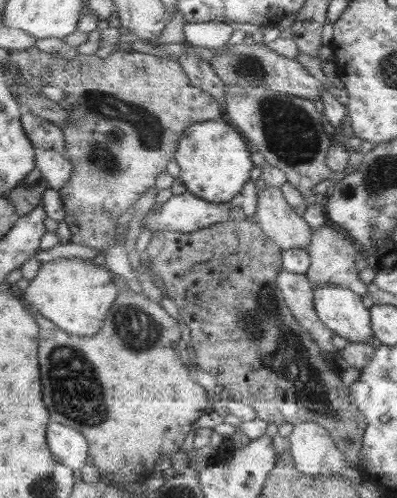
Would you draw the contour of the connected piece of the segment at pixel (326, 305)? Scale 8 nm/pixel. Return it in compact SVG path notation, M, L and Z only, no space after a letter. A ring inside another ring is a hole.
M336 284L319 285L314 289L314 299L319 318L331 329L337 331L339 336L346 338L349 342L365 343L369 336L374 335L370 308L363 304L363 298L357 291Z

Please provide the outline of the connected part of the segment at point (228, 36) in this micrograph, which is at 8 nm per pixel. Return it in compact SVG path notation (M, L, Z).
M217 21L185 23L185 41L195 44L195 47L217 49L238 39L238 33L231 28L230 23Z

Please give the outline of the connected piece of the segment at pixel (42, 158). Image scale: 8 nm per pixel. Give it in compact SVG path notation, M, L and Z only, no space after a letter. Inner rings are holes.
M37 150L37 169L43 173L49 186L60 191L74 174L74 166L59 153L51 150Z

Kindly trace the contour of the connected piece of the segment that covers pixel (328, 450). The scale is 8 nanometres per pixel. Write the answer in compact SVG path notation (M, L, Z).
M311 421L296 424L289 440L292 444L289 451L294 456L296 467L304 473L337 474L353 482L361 482L361 471L347 462L329 430L322 424Z

